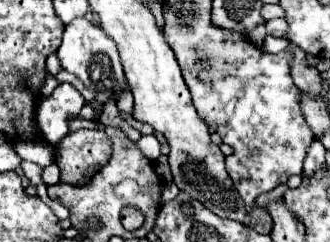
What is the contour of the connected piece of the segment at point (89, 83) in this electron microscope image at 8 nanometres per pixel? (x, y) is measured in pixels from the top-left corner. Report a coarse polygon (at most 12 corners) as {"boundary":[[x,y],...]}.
{"boundary":[[86,18],[64,26],[58,58],[94,92],[118,100],[126,78],[114,40]]}

